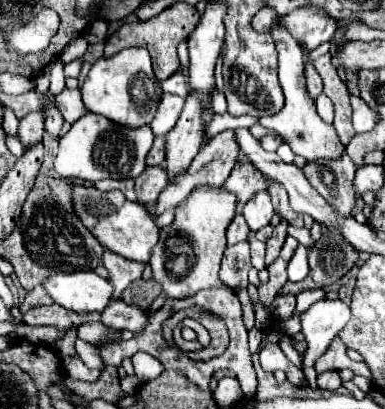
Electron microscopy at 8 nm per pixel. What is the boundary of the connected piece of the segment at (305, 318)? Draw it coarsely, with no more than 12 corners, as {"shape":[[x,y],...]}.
{"shape":[[316,301],[300,315],[308,341],[304,375],[316,387],[314,361],[342,331],[350,307]]}

